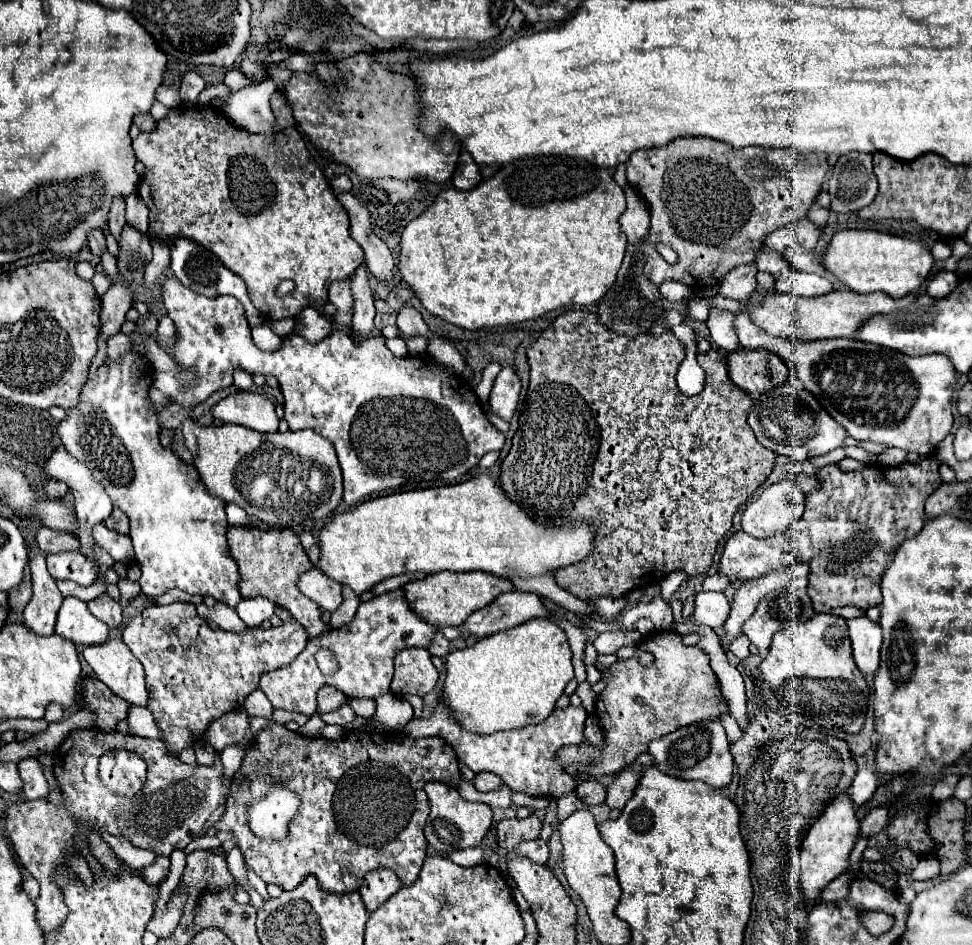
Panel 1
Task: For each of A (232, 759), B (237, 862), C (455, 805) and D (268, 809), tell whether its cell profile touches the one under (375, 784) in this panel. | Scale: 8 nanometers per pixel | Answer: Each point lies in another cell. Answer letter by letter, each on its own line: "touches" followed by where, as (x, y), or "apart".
A: touches (242, 759)
B: touches (241, 852)
C: touches (428, 803)
D: touches (263, 797)

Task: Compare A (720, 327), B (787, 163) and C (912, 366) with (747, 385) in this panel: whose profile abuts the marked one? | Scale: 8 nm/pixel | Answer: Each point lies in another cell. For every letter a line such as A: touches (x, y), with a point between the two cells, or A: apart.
A: touches (733, 350)
B: apart
C: touches (772, 352)

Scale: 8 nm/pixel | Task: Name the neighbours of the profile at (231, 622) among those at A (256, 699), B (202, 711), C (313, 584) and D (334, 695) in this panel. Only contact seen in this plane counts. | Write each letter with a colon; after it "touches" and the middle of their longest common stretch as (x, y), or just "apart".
A: apart
B: touches (233, 631)
C: apart
D: apart

